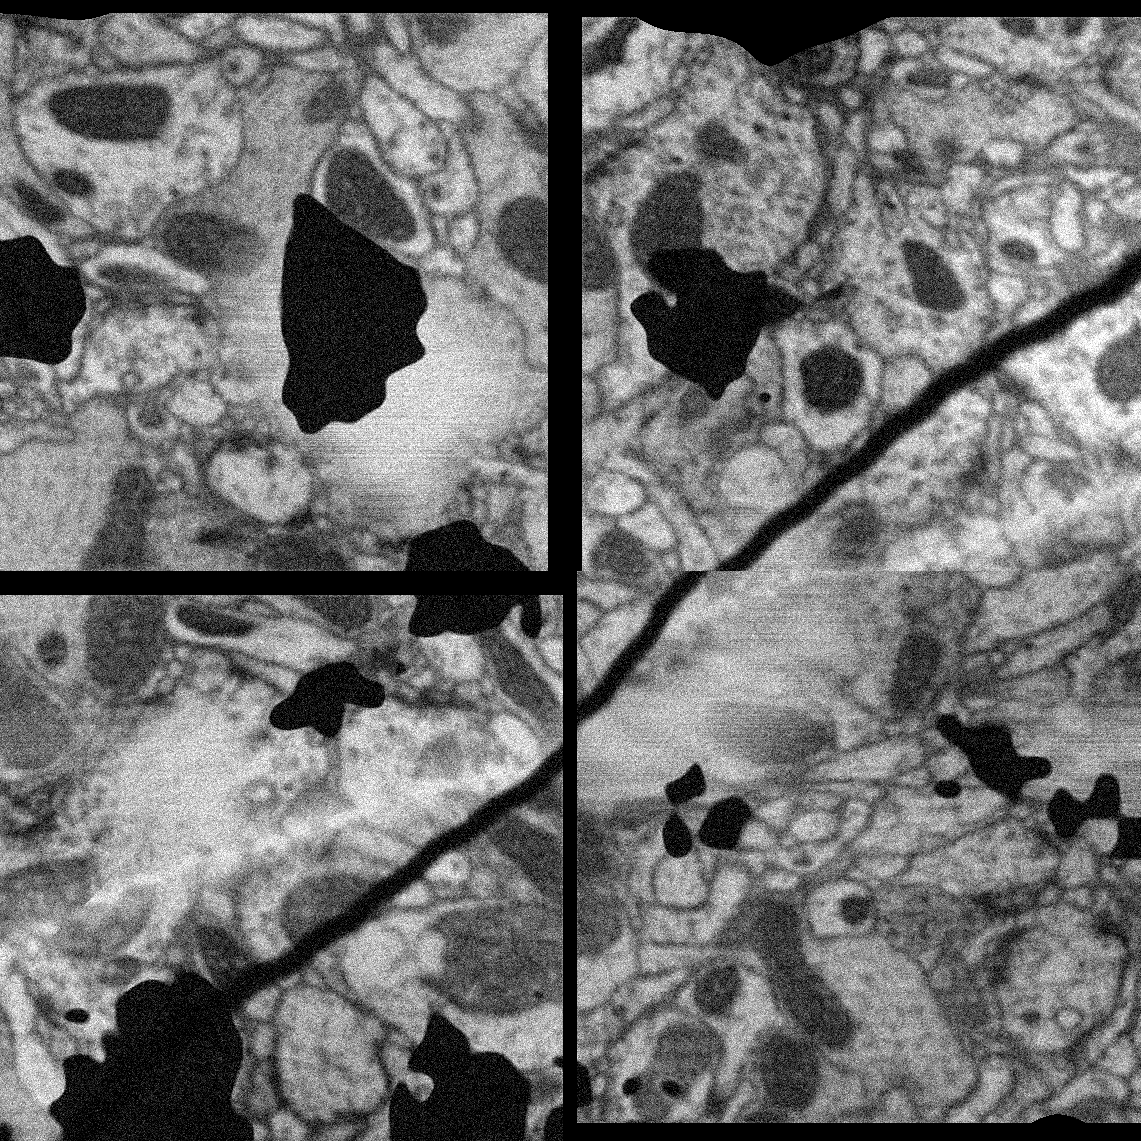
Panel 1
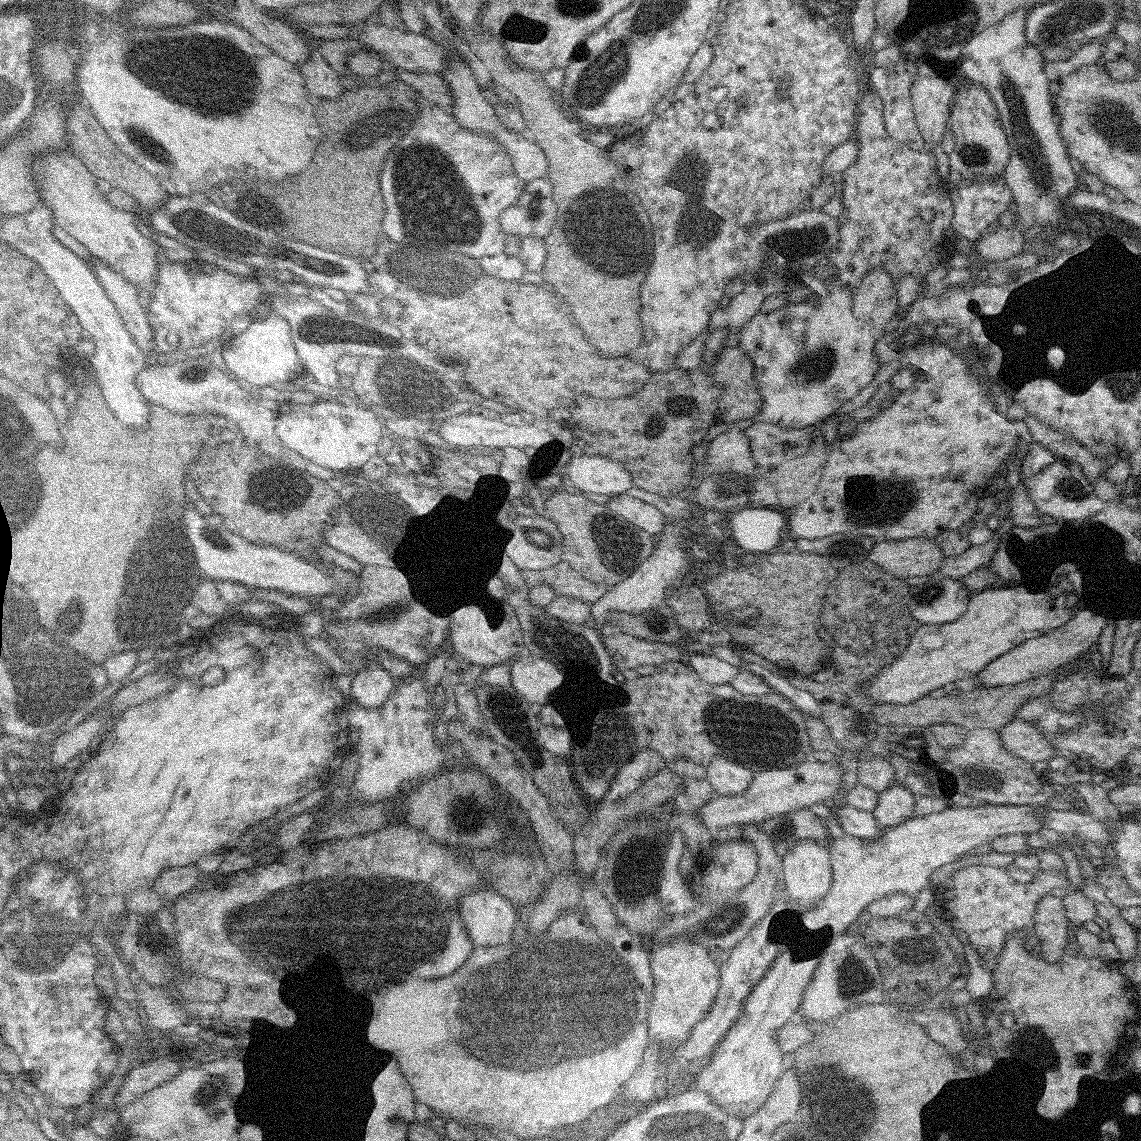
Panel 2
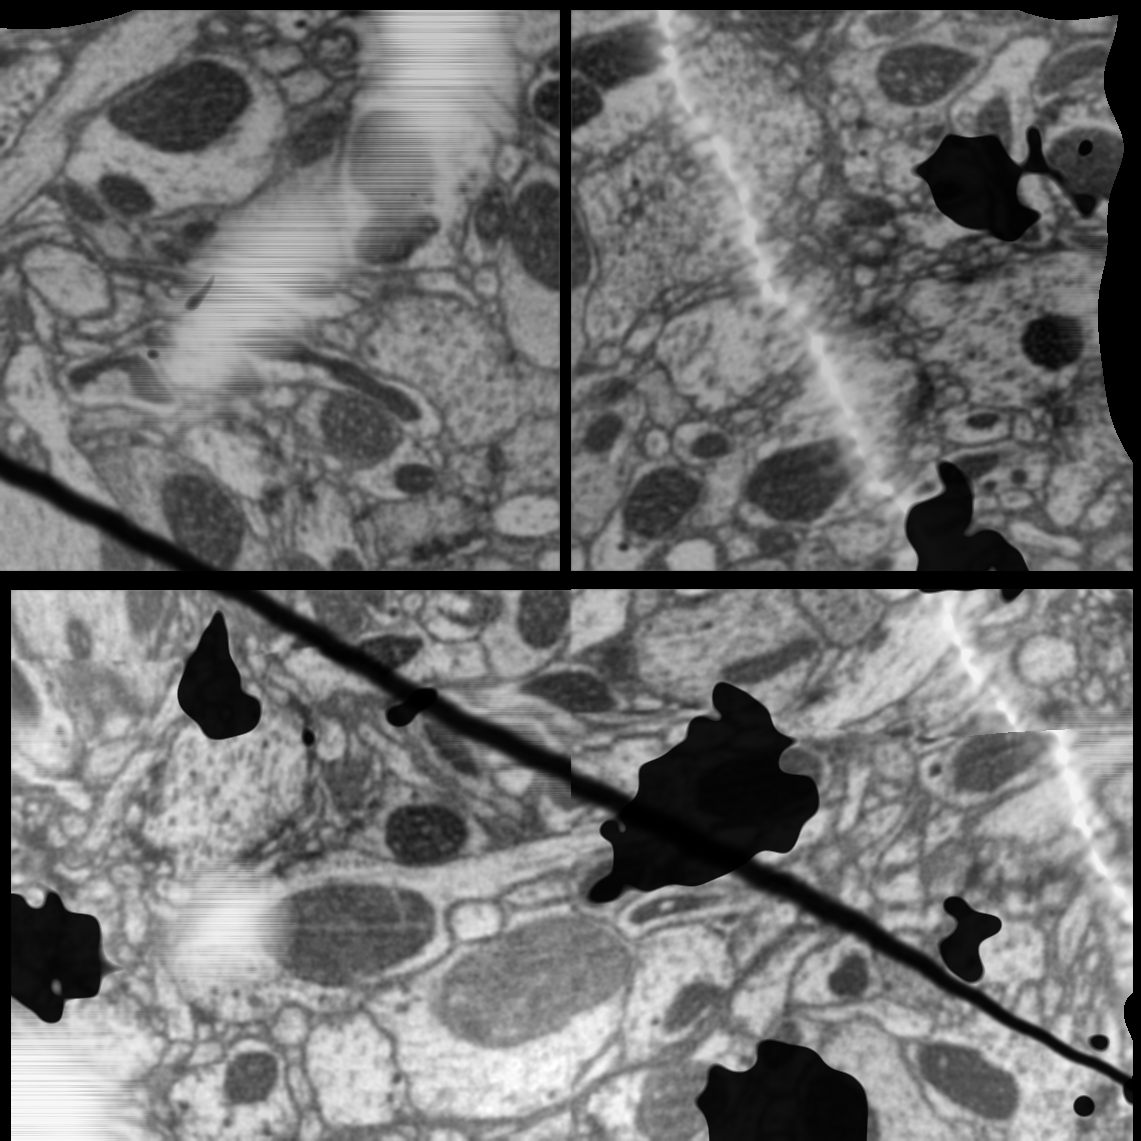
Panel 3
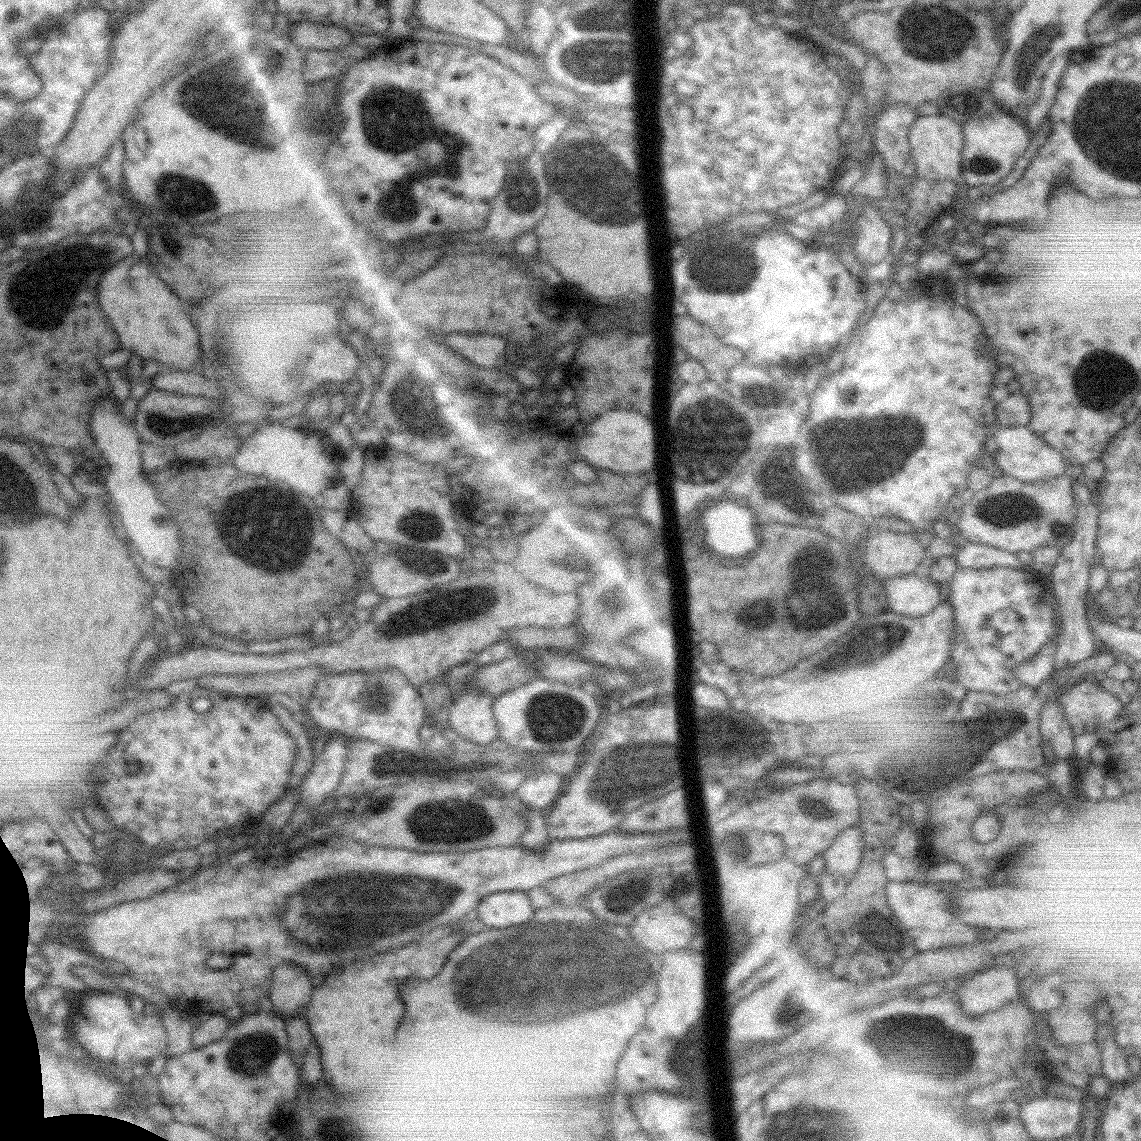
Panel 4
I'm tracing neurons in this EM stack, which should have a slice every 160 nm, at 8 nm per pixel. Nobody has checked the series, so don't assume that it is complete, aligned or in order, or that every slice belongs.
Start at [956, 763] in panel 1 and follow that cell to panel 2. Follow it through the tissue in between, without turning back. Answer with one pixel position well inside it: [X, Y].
[896, 805]

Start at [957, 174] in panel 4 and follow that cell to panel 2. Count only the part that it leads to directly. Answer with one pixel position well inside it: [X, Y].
[932, 100]

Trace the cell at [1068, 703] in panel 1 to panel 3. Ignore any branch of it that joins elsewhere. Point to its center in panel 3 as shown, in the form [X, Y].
[1049, 656]

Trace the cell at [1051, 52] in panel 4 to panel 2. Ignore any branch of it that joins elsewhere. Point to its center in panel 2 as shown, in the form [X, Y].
[1040, 174]

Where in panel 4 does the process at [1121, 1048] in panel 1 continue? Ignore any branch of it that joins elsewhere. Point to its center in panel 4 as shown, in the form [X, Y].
[1049, 1118]

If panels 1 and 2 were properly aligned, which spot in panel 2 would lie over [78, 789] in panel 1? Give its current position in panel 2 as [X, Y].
[94, 755]

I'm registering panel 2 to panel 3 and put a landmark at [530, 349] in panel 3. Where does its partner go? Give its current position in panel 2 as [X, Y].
[583, 326]

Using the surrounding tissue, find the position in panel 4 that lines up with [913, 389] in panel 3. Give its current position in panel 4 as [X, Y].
[972, 406]

